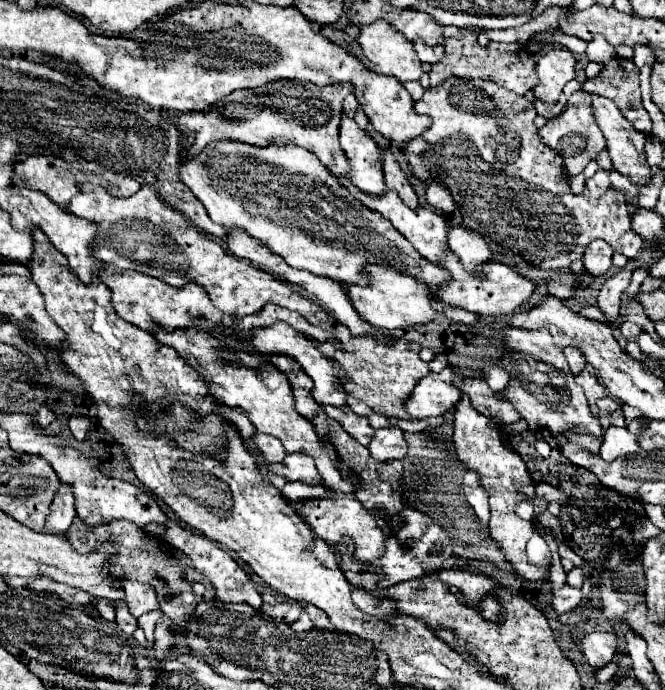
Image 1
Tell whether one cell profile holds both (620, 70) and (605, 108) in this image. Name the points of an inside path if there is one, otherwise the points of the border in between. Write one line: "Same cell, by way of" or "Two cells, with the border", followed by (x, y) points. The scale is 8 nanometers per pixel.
Two cells, with the border (591, 93), (601, 94), (614, 100), (620, 112), (634, 125), (634, 128), (649, 135)

